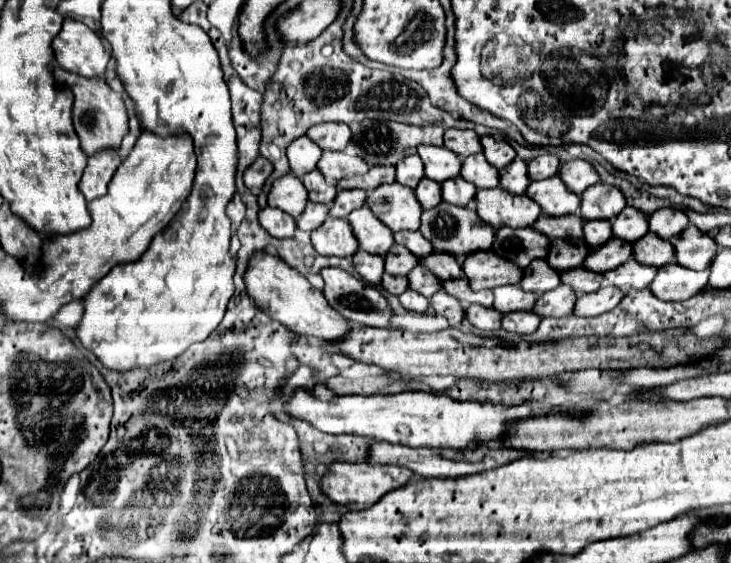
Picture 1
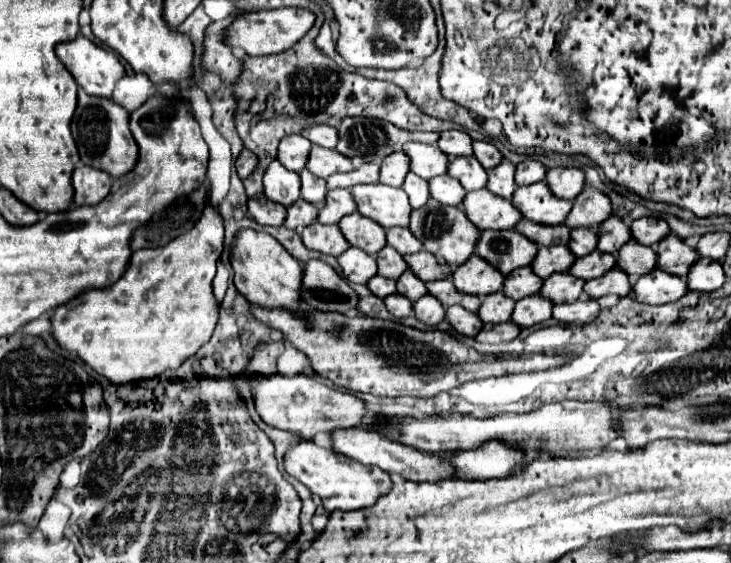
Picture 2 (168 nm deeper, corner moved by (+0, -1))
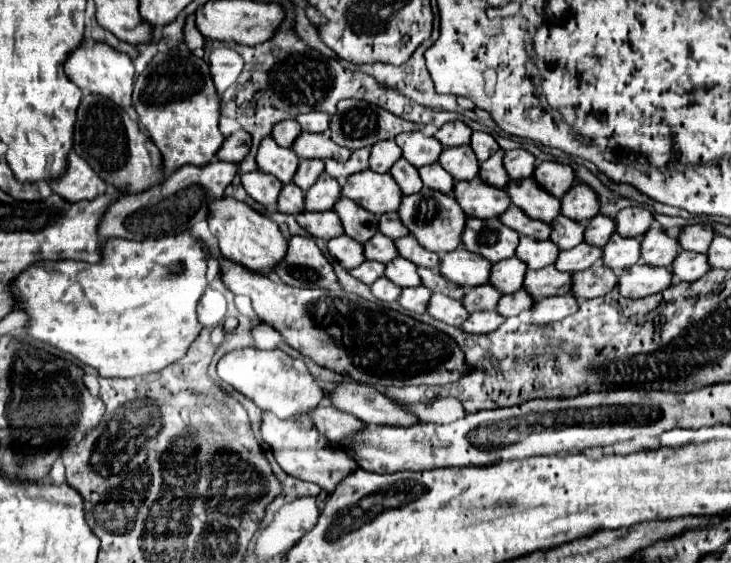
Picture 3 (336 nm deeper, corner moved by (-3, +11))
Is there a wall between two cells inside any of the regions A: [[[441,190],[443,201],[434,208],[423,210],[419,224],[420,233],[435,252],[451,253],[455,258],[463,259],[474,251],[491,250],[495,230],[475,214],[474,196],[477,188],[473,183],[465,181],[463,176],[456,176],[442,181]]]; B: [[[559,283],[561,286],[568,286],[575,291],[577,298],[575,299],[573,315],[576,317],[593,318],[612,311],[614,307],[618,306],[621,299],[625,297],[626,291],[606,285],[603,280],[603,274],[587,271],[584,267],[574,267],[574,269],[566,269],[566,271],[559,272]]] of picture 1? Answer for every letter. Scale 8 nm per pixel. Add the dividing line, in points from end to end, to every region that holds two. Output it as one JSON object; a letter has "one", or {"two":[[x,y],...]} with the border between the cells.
{"A":{"two":[[443,201],[458,205],[473,207]]},"B":{"two":[[605,284],[589,293],[577,294]]}}

